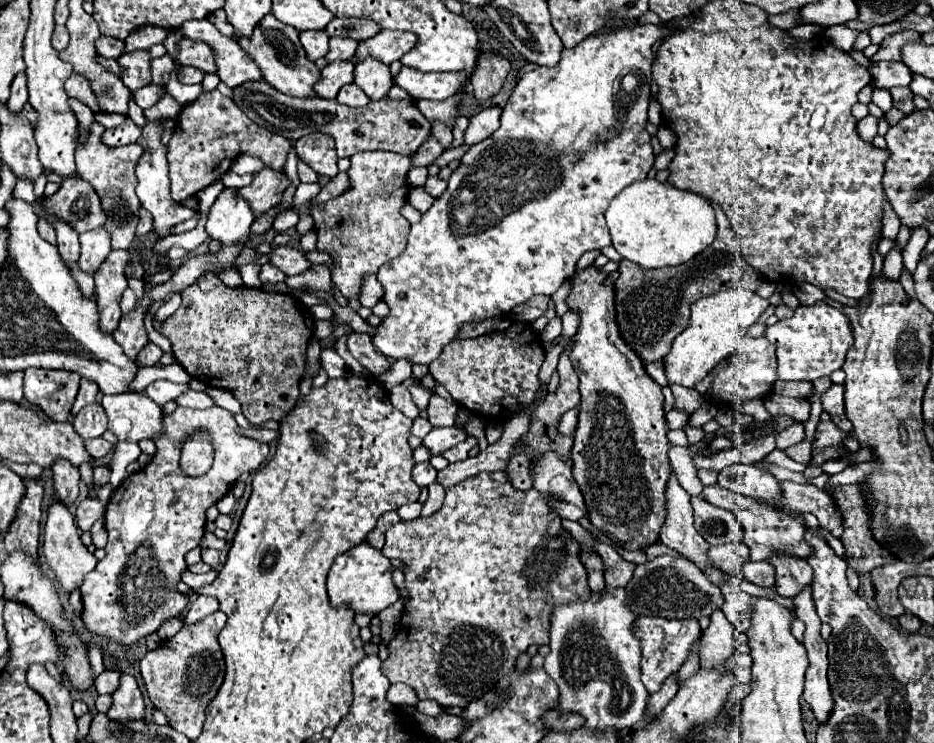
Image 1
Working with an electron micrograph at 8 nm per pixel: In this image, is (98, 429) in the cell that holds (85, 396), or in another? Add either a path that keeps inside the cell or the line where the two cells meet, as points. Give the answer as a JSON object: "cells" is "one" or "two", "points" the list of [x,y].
{"cells":"two","points":[[71,417],[78,415],[78,413],[86,405],[99,401]]}

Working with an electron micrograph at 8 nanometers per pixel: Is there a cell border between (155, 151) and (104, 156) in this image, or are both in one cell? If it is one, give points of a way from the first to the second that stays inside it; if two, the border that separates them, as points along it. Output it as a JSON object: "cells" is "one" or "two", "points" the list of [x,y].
{"cells":"two","points":[[138,142],[142,144],[142,147],[145,147],[145,155],[142,155],[135,170],[138,180],[135,190],[141,206]]}

